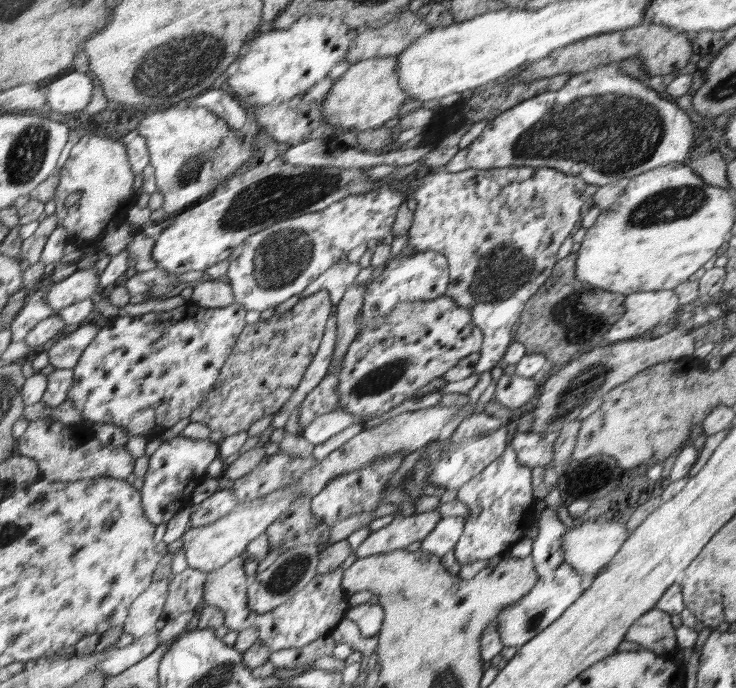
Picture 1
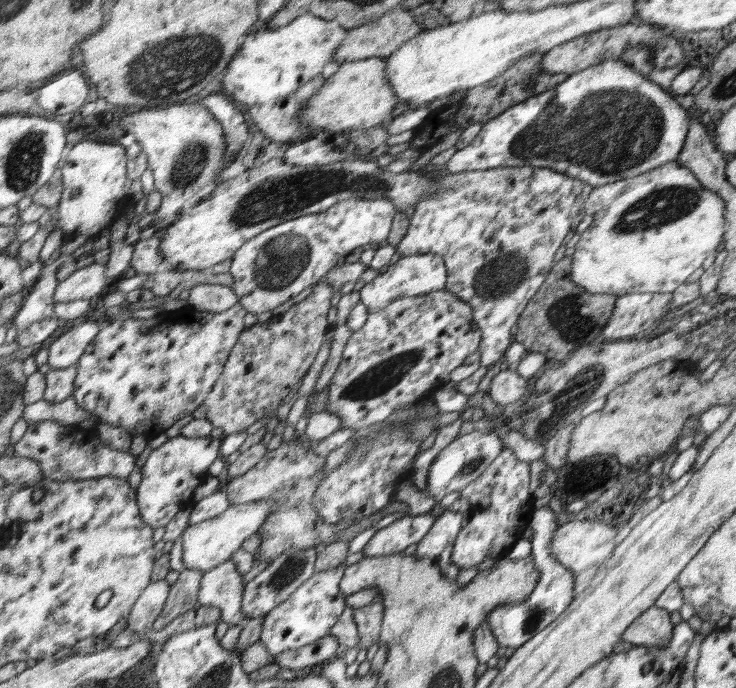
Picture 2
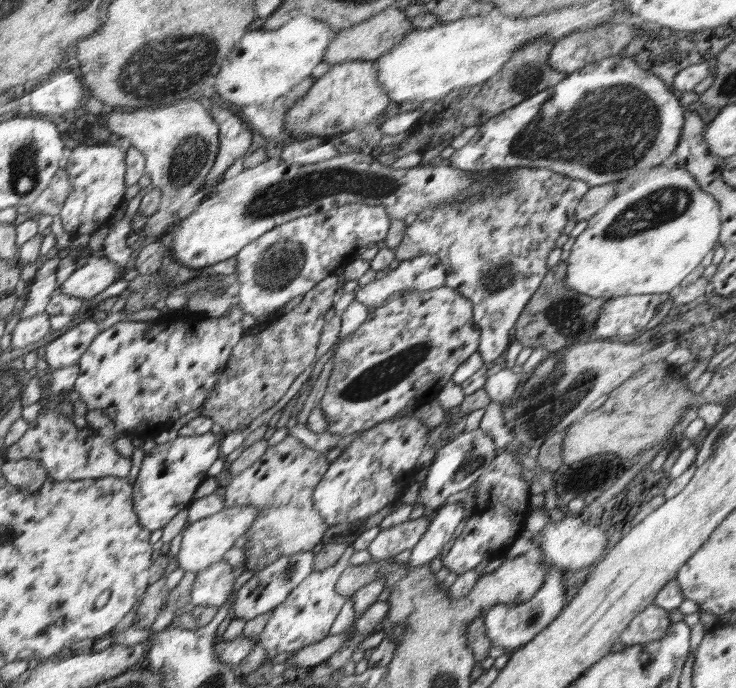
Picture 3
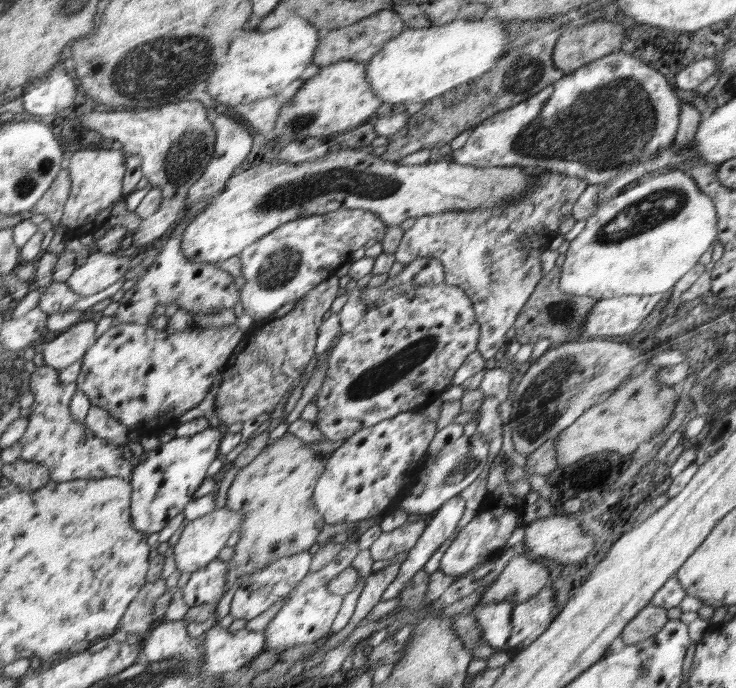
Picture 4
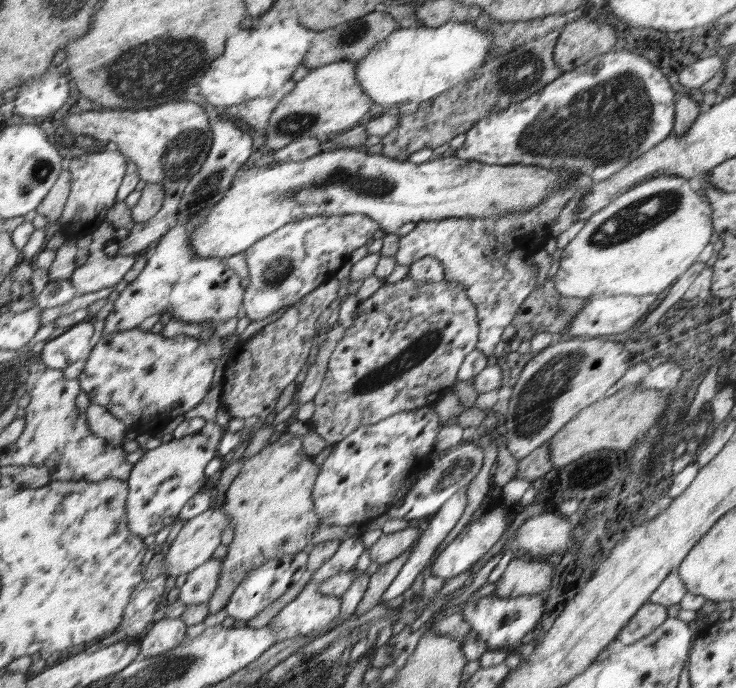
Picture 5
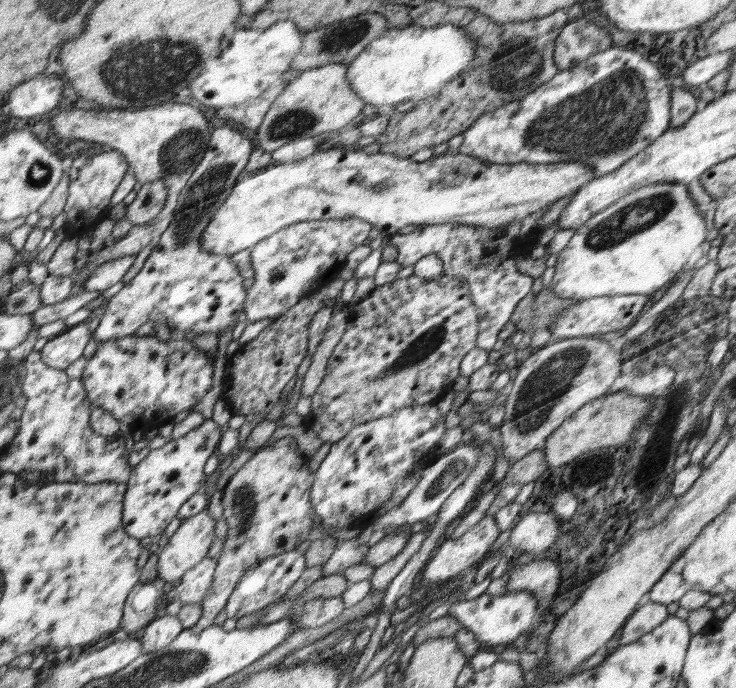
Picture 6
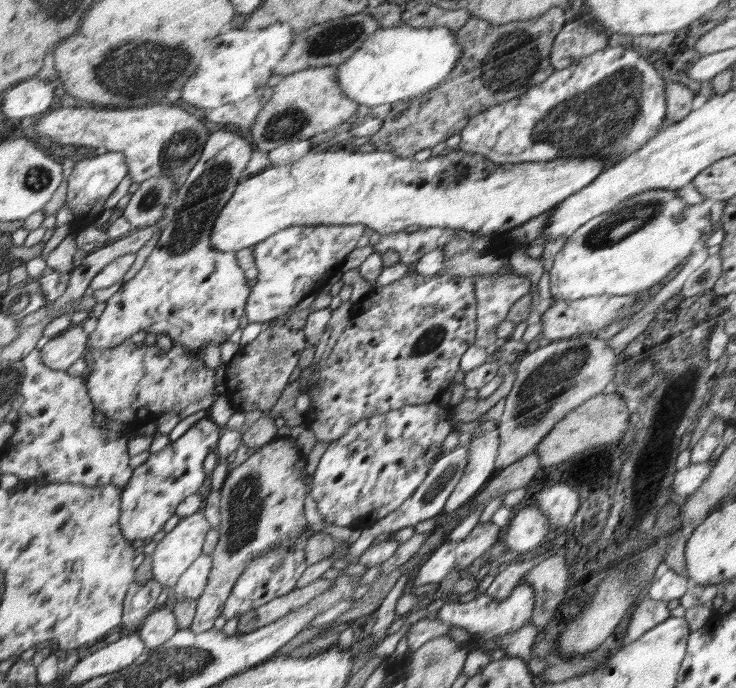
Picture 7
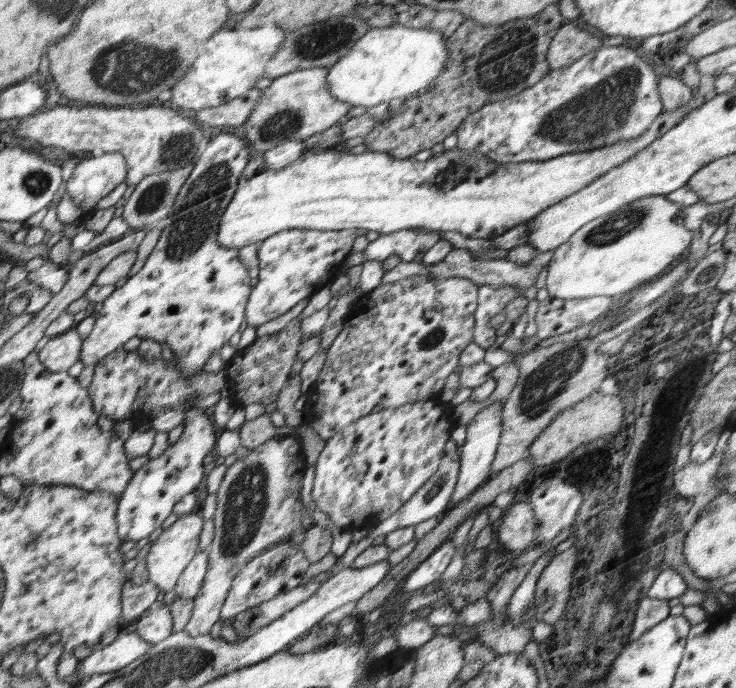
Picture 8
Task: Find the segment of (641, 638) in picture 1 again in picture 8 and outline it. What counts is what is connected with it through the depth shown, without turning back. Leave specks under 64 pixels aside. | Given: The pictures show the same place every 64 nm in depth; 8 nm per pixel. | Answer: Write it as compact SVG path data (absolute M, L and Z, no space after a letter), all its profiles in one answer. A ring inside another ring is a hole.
M645 597L638 606L630 635L627 641L629 643L638 640L650 628L656 624L662 623L670 616L669 600L660 600L656 598Z

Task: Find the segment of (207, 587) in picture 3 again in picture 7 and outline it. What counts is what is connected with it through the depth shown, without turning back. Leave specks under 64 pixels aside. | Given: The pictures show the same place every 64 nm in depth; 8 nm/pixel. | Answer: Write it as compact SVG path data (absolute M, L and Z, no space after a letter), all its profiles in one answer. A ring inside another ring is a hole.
M200 553L200 556L188 566L186 572L180 576L178 584L174 587L177 602L198 600L202 596L212 568L211 560L211 555Z

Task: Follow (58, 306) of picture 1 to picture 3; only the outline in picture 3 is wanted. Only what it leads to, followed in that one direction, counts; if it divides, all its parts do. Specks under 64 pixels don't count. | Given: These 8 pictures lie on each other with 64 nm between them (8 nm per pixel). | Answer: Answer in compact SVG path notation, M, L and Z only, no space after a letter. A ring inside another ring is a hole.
M92 256L81 268L77 268L61 285L65 295L76 298L91 299L106 290L115 280L128 272L106 257Z

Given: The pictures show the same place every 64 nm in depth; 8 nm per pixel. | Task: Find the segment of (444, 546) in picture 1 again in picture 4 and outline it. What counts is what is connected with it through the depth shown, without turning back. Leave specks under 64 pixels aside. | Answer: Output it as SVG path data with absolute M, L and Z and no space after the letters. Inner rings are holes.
M460 495L446 501L436 512L416 544L407 550L407 557L402 563L396 578L382 595L381 602L387 602L400 595L419 570L424 569L424 564L440 548L440 545L454 532L454 528L461 522L460 518L467 514L464 499Z

